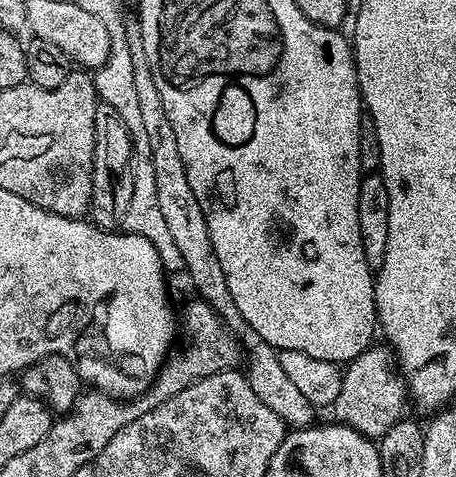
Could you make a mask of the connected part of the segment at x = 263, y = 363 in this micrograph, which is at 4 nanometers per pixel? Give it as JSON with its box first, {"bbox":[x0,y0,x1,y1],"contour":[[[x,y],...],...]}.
{"bbox":[126,24,316,427],"contour":[[[127,24],[126,42],[132,55],[132,71],[136,71],[136,99],[139,100],[140,116],[144,122],[144,132],[148,134],[148,143],[152,147],[152,169],[156,171],[156,200],[160,203],[160,211],[164,215],[164,223],[168,227],[168,232],[171,233],[173,241],[176,242],[176,248],[180,251],[182,269],[190,276],[190,281],[194,284],[195,291],[198,292],[195,294],[201,300],[210,302],[210,306],[224,319],[224,323],[229,329],[234,330],[243,350],[245,350],[244,376],[249,381],[252,391],[256,391],[256,396],[266,406],[272,407],[272,411],[276,411],[276,415],[280,415],[287,426],[305,427],[315,424],[316,406],[308,403],[305,395],[289,381],[284,367],[280,367],[279,350],[273,349],[264,339],[260,339],[260,335],[256,335],[256,331],[252,331],[252,327],[243,321],[236,303],[232,303],[232,295],[228,292],[228,282],[224,280],[224,271],[220,268],[220,259],[216,259],[216,251],[212,248],[212,235],[208,235],[208,223],[204,211],[200,207],[200,199],[196,199],[196,194],[192,191],[191,185],[188,184],[188,171],[184,167],[184,159],[180,159],[180,146],[176,143],[176,131],[172,131],[172,123],[168,119],[168,114],[164,112],[164,103],[160,100],[160,91],[156,87],[156,79],[152,75],[152,67],[148,67],[148,55],[144,55],[141,25]]]}

